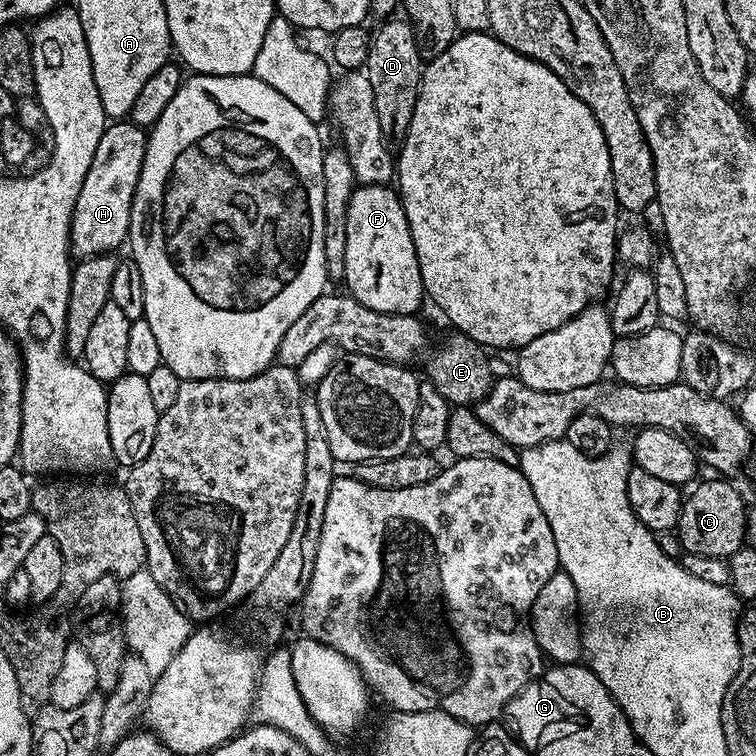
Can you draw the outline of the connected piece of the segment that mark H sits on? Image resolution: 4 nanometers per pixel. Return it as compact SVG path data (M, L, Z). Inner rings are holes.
M112 122L105 127L98 150L94 150L94 162L90 162L90 170L86 170L86 182L82 182L72 215L70 248L77 257L112 254L117 251L115 248L119 244L127 241L134 190L142 174L147 145L145 129L136 124Z

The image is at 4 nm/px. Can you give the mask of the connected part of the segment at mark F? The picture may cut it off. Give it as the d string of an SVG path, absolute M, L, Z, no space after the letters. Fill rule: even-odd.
M361 184L354 190L346 210L346 266L342 279L348 283L347 291L352 297L362 302L362 306L370 306L370 310L403 316L421 311L420 303L426 300L422 270L418 266L418 254L414 250L414 238L410 238L410 226L406 222L404 207L399 195L391 187Z

